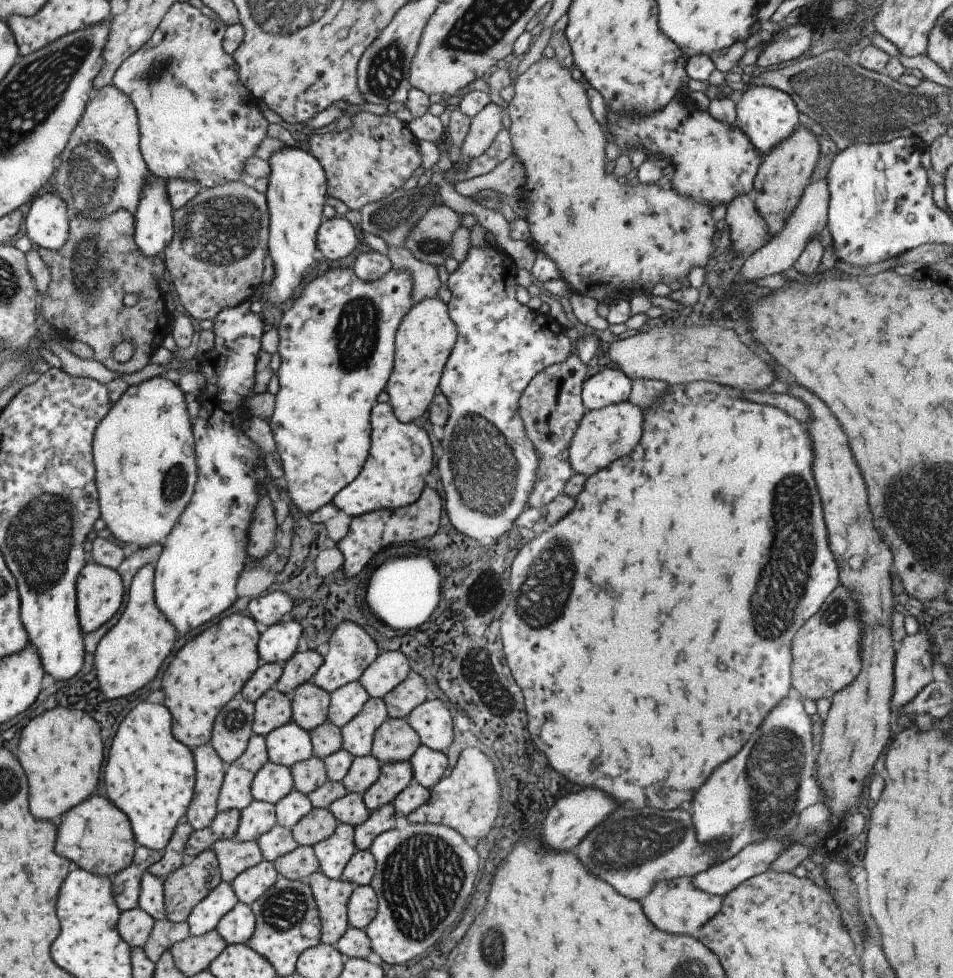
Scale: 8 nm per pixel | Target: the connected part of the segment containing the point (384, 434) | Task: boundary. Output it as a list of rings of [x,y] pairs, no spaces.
[[[376,403],[374,407],[371,408],[370,414],[371,414],[371,436],[370,436],[371,442],[366,462],[363,464],[361,472],[357,474],[357,477],[354,480],[351,480],[351,482],[349,482],[349,484],[347,484],[347,486],[345,486],[336,496],[333,496],[333,500],[331,500],[332,505],[335,506],[337,510],[339,510],[340,512],[345,512],[347,516],[351,516],[352,518],[362,516],[367,512],[372,512],[375,510],[405,508],[409,506],[409,504],[415,503],[415,500],[417,500],[417,498],[419,498],[419,496],[422,494],[422,490],[425,486],[423,478],[425,475],[429,473],[433,464],[432,448],[429,442],[429,438],[427,436],[427,432],[425,432],[425,430],[422,430],[421,428],[419,428],[419,426],[416,426],[415,424],[412,423],[399,422],[399,420],[395,418],[395,414],[393,414],[393,408],[391,408],[391,406],[388,403]]]

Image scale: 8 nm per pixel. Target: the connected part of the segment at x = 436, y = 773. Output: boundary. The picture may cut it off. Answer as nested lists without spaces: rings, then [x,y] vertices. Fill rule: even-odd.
[[[421,744],[407,762],[411,765],[412,778],[426,789],[430,789],[443,776],[448,763],[445,753]]]

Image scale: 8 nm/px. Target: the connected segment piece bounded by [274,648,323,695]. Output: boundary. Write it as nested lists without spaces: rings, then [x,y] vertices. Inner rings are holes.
[[[308,648],[304,652],[295,651],[283,662],[281,676],[274,684],[274,688],[283,694],[290,695],[296,686],[310,681],[322,662],[322,656],[312,649]]]

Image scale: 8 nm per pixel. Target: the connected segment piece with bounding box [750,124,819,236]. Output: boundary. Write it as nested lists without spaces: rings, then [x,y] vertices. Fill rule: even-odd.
[[[800,125],[795,127],[790,137],[777,143],[769,152],[763,154],[763,162],[758,166],[752,182],[752,193],[756,211],[767,223],[768,233],[773,236],[784,225],[788,216],[800,201],[804,188],[810,184],[811,172],[817,162],[819,144],[814,133]]]

